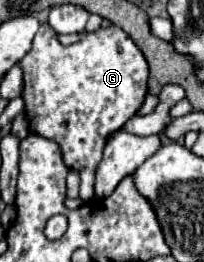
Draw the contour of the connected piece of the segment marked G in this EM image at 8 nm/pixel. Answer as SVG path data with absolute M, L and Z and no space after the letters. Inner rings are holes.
M41 24L33 40L31 52L23 60L19 60L19 66L23 68L23 80L25 80L21 98L25 102L25 118L29 122L29 132L59 144L65 166L79 172L81 176L79 198L83 202L91 200L95 186L95 172L101 162L103 148L109 136L121 130L145 100L149 64L143 52L119 26L99 28L97 32L89 32L85 40L75 42L71 46L63 46L57 40L57 32L49 24Z

